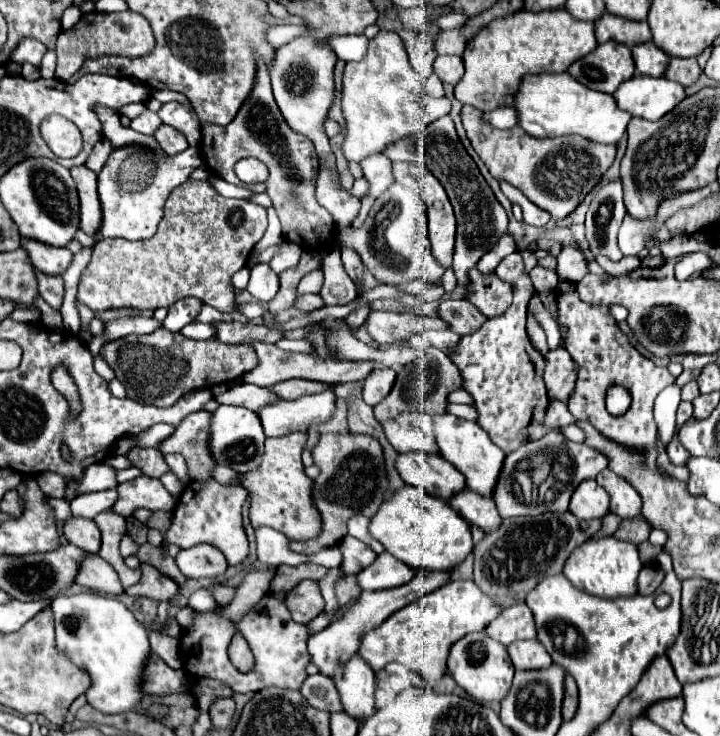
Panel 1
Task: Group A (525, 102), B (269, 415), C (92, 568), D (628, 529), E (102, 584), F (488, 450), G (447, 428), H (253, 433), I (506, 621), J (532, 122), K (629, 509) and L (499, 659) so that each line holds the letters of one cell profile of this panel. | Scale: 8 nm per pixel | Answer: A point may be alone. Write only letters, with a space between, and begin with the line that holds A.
A J
B
C E
D
F G
H
I
K
L

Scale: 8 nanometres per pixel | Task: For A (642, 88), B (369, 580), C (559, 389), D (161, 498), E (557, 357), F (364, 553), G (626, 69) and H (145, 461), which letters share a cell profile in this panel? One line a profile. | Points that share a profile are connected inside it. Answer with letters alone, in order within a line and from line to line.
A
B
C E
D
F
G
H

